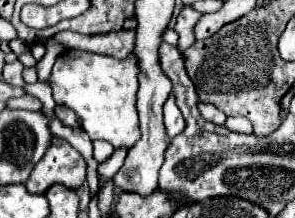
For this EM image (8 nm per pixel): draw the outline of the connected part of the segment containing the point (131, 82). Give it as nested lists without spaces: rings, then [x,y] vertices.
[[[66,50],[66,54],[58,56],[48,82],[52,86],[54,100],[72,108],[82,118],[82,128],[88,132],[92,142],[106,140],[114,148],[132,148],[140,140],[136,112],[138,60],[134,54],[118,60],[84,50]]]

